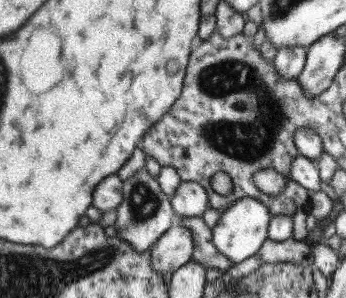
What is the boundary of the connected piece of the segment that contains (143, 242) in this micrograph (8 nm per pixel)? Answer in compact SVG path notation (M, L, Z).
M145 167L122 181L121 194L121 202L115 208L116 219L113 224L116 229L115 235L127 241L129 247L133 247L135 251L150 249L161 234L171 226L173 209L169 202L170 198L161 191L156 179Z

